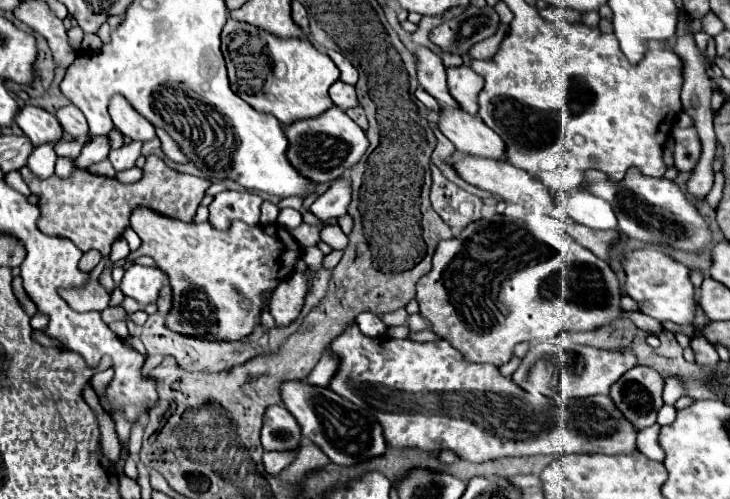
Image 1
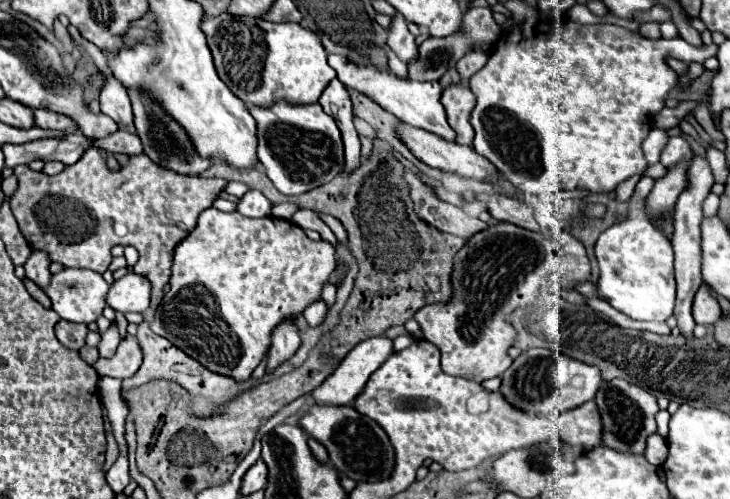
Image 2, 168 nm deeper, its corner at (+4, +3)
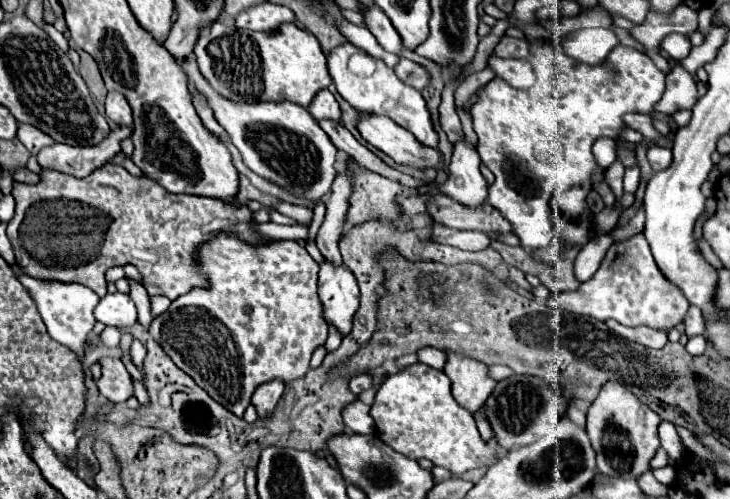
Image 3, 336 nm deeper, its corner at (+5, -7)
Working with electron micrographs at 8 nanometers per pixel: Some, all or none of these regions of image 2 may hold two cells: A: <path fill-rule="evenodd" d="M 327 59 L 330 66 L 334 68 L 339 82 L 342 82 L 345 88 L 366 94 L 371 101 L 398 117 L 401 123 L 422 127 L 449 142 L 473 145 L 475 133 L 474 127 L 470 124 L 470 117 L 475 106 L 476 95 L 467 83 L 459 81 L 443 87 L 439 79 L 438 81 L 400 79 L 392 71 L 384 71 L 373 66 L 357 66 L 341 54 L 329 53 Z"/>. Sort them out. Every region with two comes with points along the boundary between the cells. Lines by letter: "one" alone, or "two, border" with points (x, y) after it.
A: two, border (443, 87), (440, 103), (445, 109), (447, 121), (456, 133), (455, 141)

